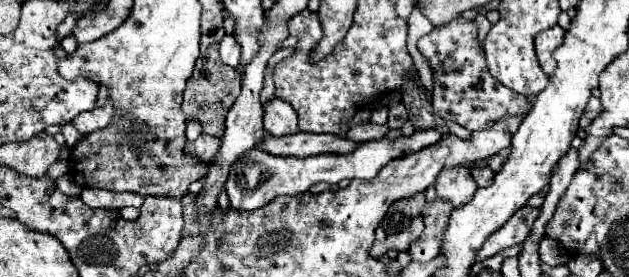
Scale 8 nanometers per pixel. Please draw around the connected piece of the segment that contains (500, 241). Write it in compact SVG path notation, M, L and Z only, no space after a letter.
M521 207L505 225L503 229L499 229L497 233L493 233L493 237L489 237L489 241L485 241L481 253L477 255L479 261L487 259L487 257L493 257L497 255L501 249L507 249L511 245L517 245L517 243L523 243L529 233L531 233L531 227L533 227L533 221L539 217L541 209L535 209L535 207Z

